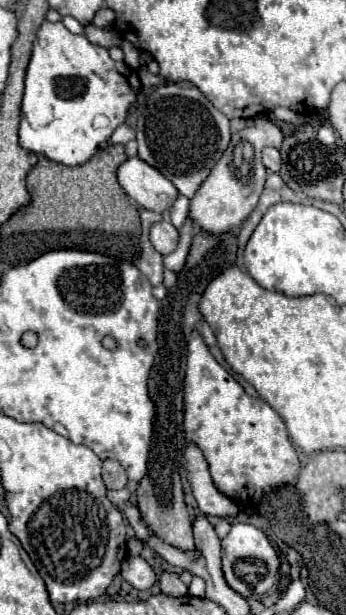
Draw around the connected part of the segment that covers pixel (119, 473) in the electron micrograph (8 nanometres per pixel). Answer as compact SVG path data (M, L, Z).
M106 459L102 463L102 481L108 489L122 489L122 487L126 487L128 477L126 477L124 467L118 461Z

